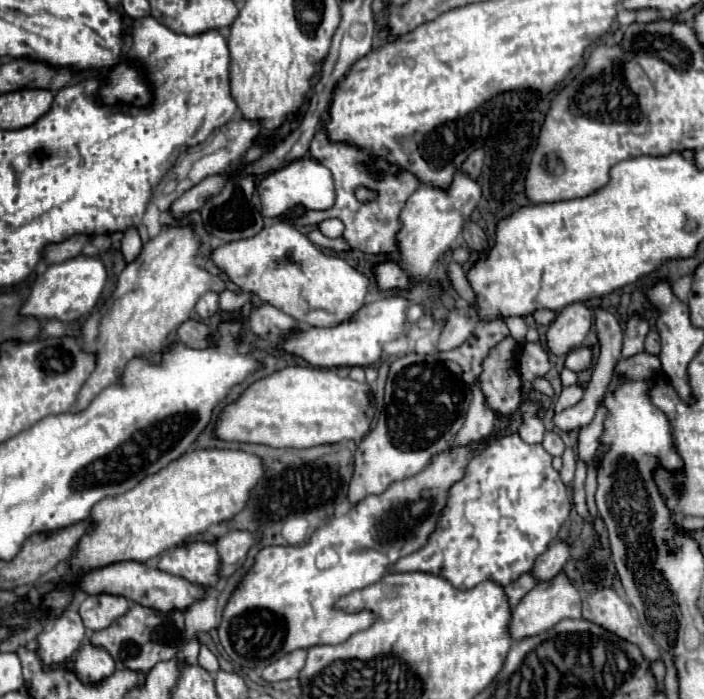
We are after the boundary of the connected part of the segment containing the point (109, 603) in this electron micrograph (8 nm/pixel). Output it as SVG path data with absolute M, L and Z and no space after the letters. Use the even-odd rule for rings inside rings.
M87 595L87 599L79 605L79 615L83 625L91 631L101 631L111 625L117 617L125 615L129 609L129 601L121 595Z

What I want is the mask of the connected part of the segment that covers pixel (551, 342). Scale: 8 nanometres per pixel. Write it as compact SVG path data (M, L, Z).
M583 301L567 305L547 331L547 347L555 355L565 355L583 343L593 325L593 309Z

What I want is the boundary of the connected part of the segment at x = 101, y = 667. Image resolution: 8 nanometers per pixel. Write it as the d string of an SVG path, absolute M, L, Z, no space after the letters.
M87 643L77 651L73 671L83 683L99 683L103 677L115 671L115 661L107 651L103 651L103 647Z

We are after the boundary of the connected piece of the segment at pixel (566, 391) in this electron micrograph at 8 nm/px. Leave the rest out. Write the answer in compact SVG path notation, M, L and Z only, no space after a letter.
M575 384L570 387L563 387L559 397L555 401L555 409L561 411L565 407L571 407L579 401L581 401L584 394L584 389L579 385Z

